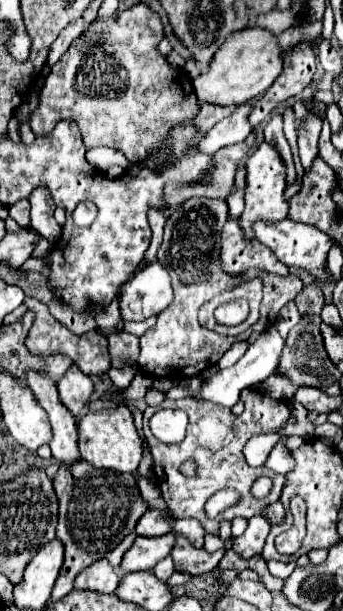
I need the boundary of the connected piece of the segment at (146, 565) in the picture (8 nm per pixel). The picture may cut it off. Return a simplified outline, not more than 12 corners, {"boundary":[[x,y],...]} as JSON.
{"boundary":[[175,533],[137,537],[123,555],[121,569],[151,571],[165,559]]}

